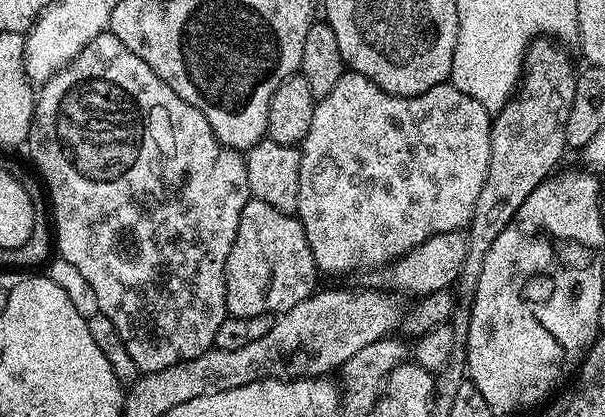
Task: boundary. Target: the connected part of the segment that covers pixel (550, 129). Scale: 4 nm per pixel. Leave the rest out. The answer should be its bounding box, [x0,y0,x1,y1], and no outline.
[450,37,577,340]

